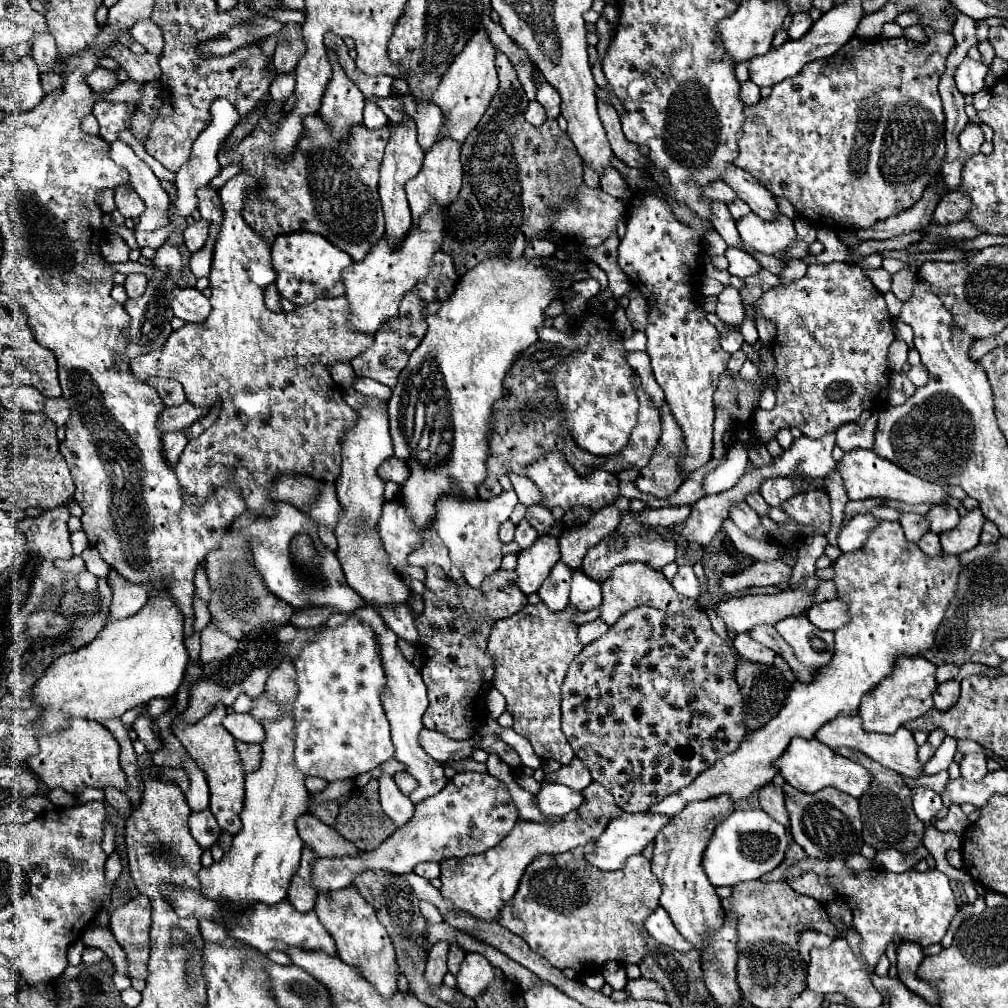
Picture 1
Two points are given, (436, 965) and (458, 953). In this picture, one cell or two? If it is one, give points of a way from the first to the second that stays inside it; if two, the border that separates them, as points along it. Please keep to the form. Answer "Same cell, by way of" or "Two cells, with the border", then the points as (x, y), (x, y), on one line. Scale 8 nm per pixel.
Two cells, with the border (449, 972), (447, 967), (447, 959), (449, 956), (449, 949), (451, 944)

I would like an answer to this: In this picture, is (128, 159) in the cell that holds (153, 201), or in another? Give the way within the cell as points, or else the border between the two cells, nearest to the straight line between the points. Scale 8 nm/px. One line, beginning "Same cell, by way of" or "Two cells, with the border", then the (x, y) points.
Same cell, by way of (138, 181)

